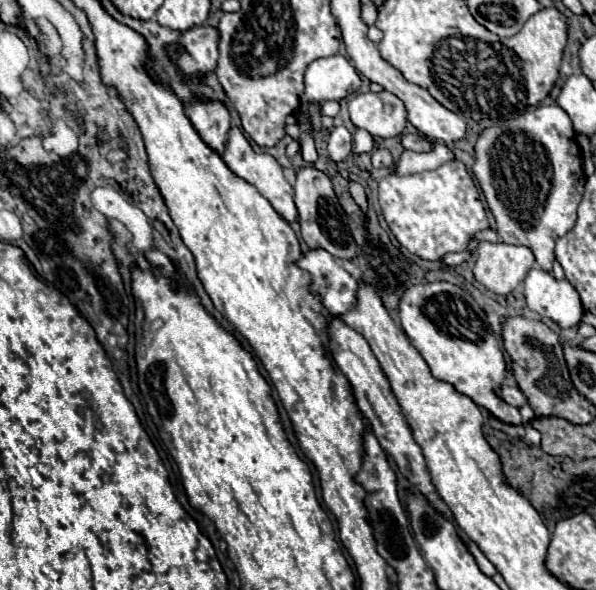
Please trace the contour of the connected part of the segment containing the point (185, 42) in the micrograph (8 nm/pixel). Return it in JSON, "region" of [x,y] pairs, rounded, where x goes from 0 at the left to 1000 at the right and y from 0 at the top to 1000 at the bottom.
{"region":[[[334,42],[304,59],[300,73],[310,83],[310,90],[297,90],[297,83],[287,83],[287,93],[310,127],[337,134],[351,127],[364,110],[364,69],[364,46]]]}

